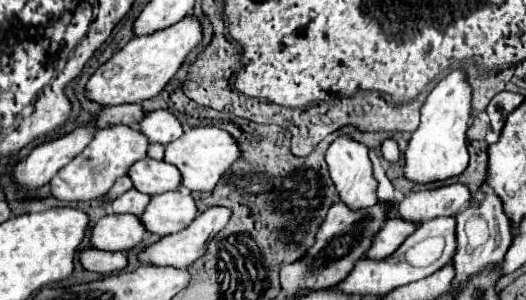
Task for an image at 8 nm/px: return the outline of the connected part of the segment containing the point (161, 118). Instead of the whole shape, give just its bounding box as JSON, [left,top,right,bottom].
[140,109,184,145]

